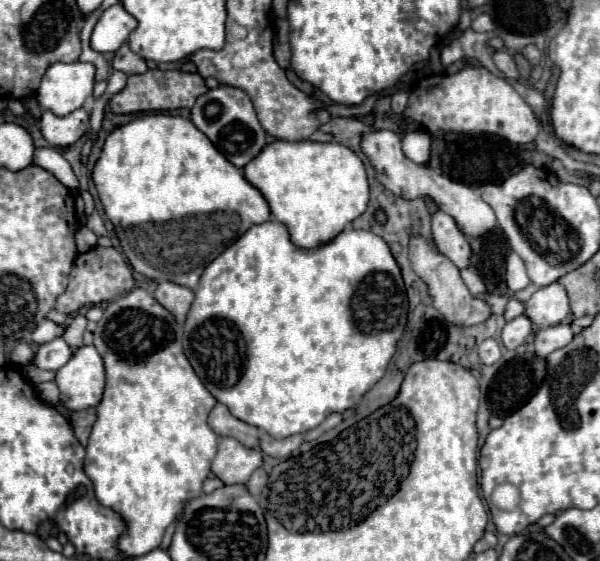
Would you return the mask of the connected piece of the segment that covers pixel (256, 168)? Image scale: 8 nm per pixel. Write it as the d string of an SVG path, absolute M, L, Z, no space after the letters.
M277 140L273 144L267 144L263 152L243 168L245 178L265 196L265 200L271 206L271 214L275 220L283 222L289 228L291 240L299 248L317 248L321 244L327 244L333 240L347 224L351 224L355 218L359 218L369 202L369 180L367 170L361 162L361 158L351 152L347 146L337 142L283 142Z

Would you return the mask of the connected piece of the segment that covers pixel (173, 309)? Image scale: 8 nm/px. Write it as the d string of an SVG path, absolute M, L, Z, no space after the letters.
M161 282L153 296L163 308L167 308L175 316L175 320L179 324L185 322L185 316L189 312L191 300L195 298L189 288L183 288L179 284L171 284L171 282Z

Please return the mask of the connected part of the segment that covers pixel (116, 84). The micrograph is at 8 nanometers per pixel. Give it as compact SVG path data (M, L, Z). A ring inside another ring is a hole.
M113 70L111 76L109 76L109 86L107 86L107 96L111 94L117 94L123 86L127 84L127 74L125 72L117 72Z

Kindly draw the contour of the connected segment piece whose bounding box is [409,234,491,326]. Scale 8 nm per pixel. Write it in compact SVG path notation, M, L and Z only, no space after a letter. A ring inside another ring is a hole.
M413 234L409 238L409 262L411 262L411 268L415 270L415 274L427 284L433 306L443 316L447 316L447 320L451 320L451 324L473 326L473 324L485 322L491 316L491 306L487 302L477 300L477 298L471 296L471 292L467 290L467 286L465 286L465 282L459 274L459 268L435 248L431 238L425 238L421 234Z

